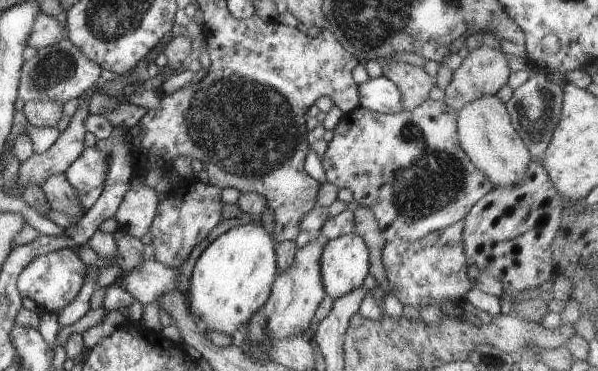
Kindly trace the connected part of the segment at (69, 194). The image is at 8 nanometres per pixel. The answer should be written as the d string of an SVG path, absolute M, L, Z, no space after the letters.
M55 173L41 185L45 199L53 211L65 213L69 217L79 217L84 214L79 207L79 197L75 195L75 189L71 187L64 173Z

